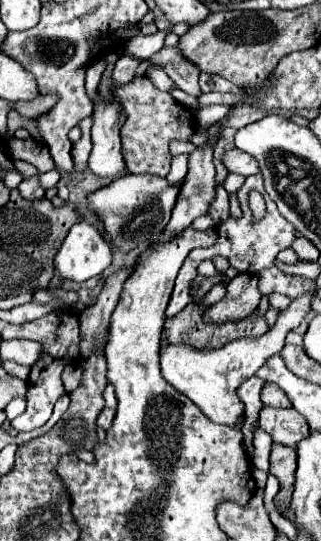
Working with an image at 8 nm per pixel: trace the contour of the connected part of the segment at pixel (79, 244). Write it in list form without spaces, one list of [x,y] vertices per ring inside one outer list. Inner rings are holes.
[[[75,223],[63,239],[55,259],[55,273],[69,281],[87,281],[111,265],[111,245],[89,223]]]

